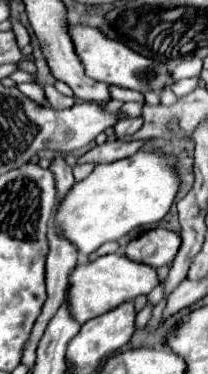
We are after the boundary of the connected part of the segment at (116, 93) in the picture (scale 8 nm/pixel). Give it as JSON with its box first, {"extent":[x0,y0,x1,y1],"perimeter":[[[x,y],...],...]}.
{"extent":[110,86,144,102],"perimeter":[[[110,86],[110,96],[114,100],[122,100],[122,102],[142,102],[144,96],[140,92],[134,92],[134,90],[128,90],[128,88],[118,88],[118,86]]]}

